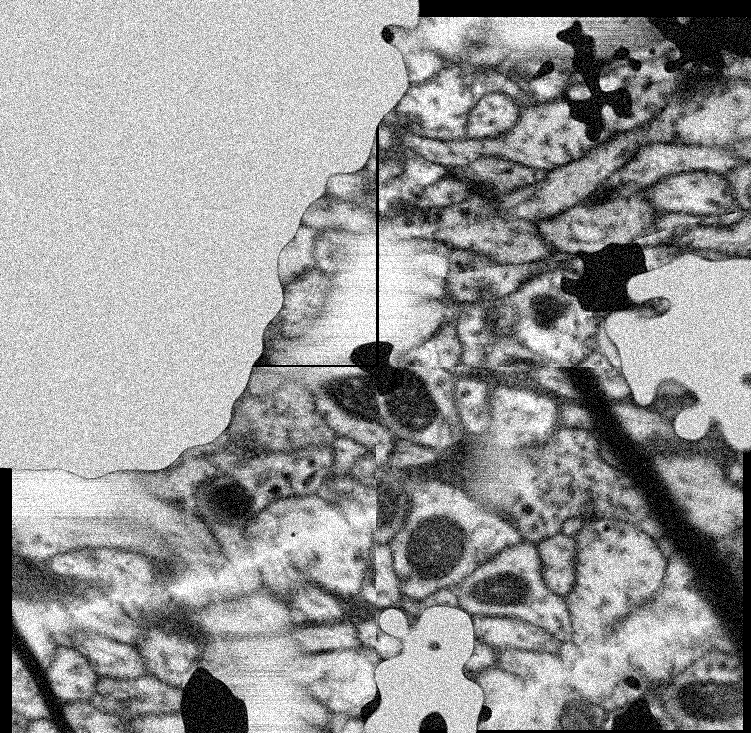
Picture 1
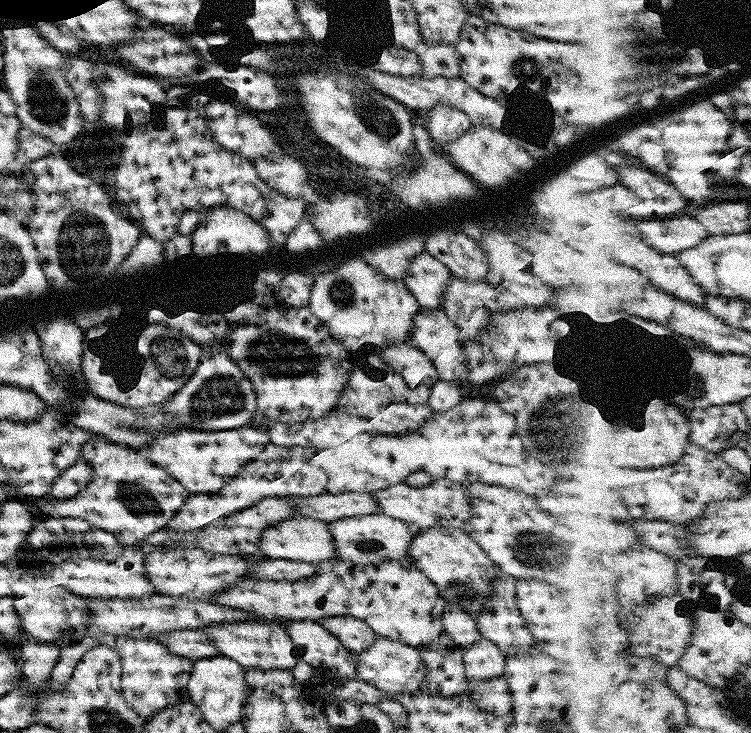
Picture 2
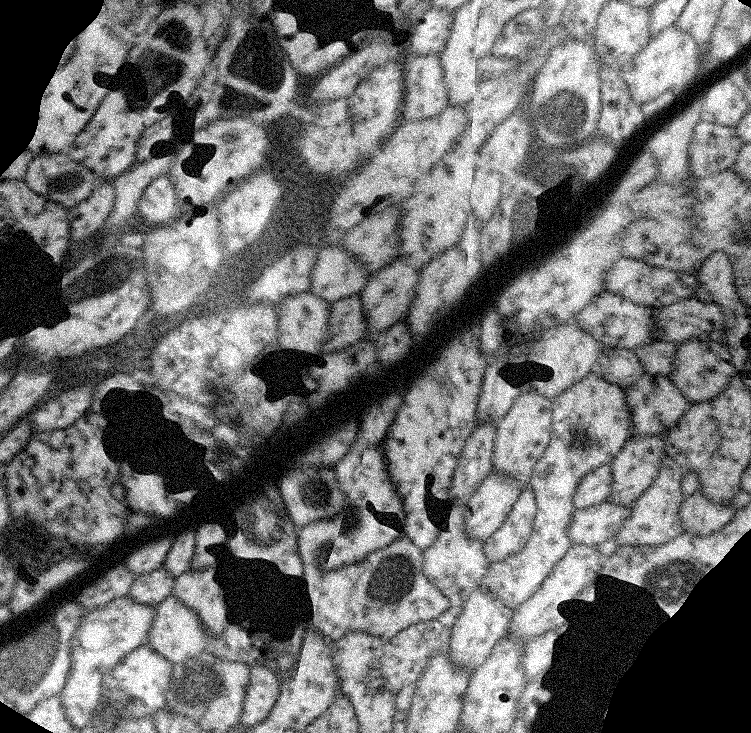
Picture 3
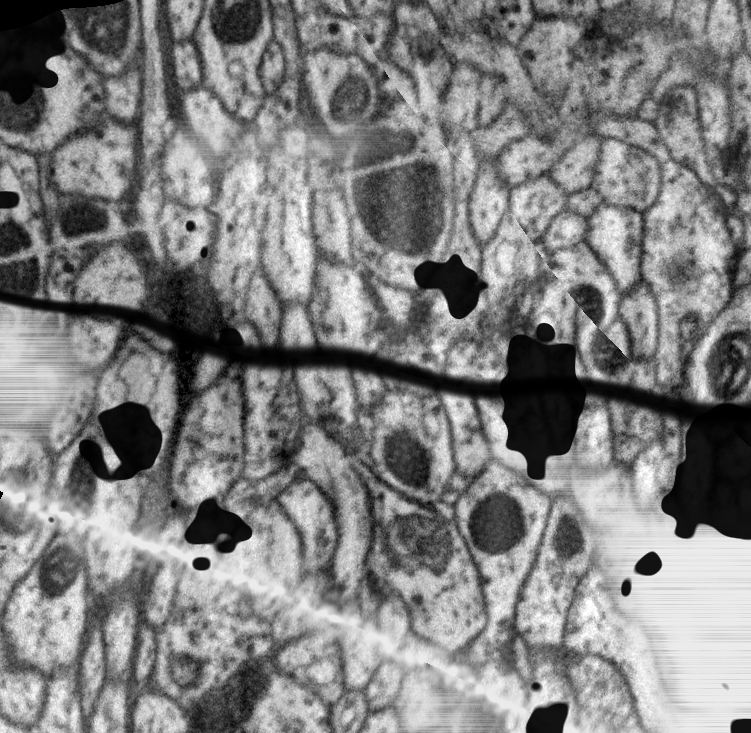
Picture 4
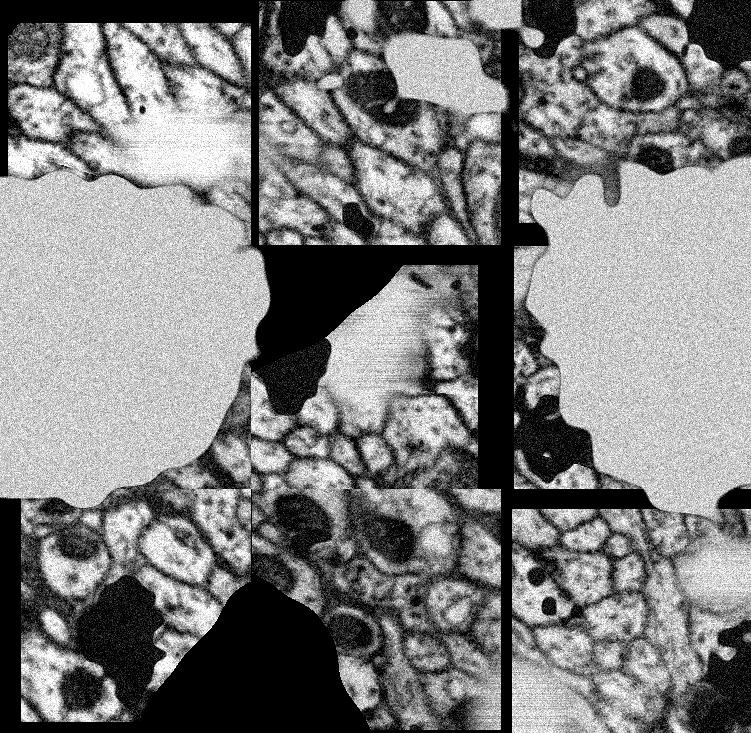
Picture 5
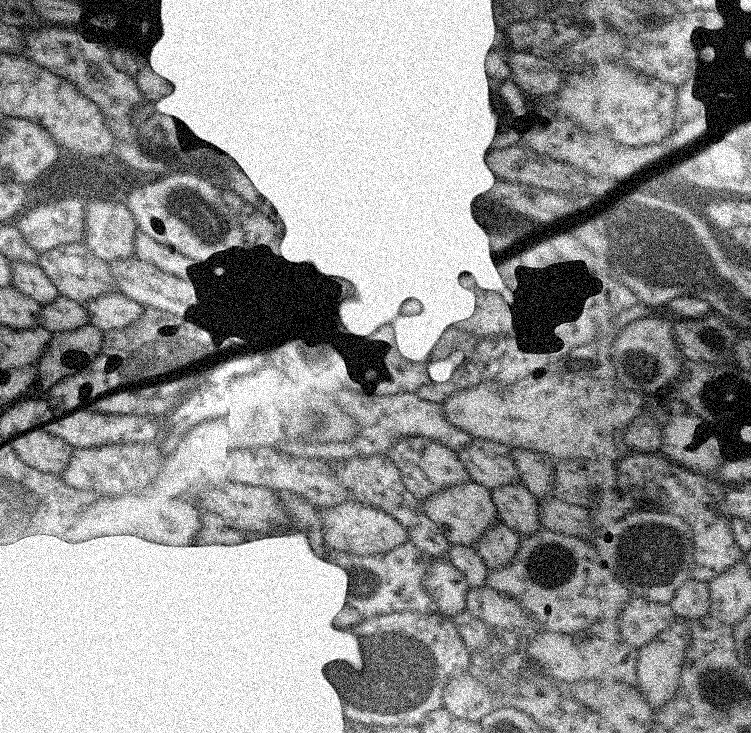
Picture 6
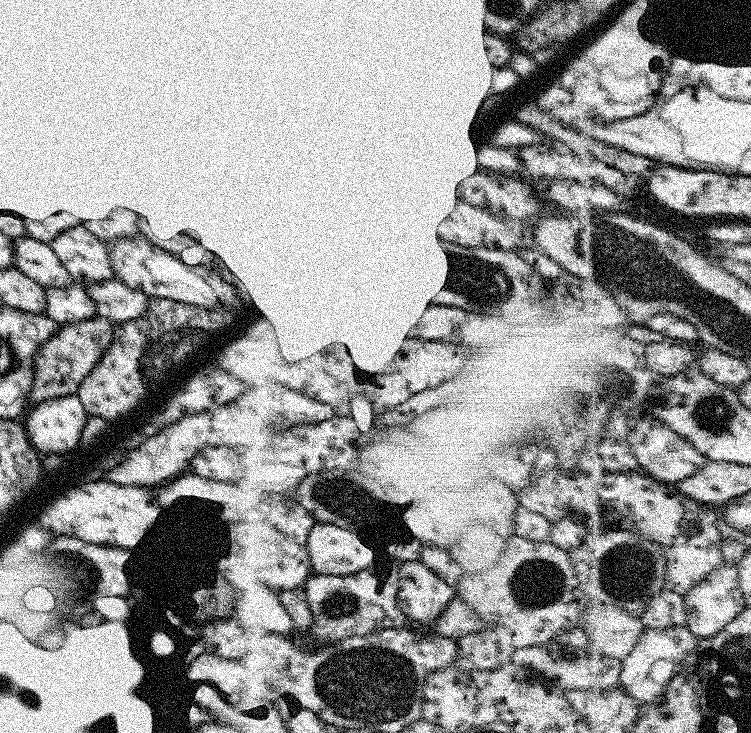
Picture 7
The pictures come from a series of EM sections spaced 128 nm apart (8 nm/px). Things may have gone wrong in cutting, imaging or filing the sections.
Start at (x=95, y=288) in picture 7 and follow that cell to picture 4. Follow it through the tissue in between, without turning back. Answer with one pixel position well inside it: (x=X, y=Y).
(x=316, y=456)

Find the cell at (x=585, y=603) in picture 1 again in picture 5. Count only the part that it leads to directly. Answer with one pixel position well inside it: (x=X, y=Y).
(x=629, y=69)

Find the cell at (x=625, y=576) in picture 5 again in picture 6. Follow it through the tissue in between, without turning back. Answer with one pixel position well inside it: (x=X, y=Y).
(x=498, y=545)

